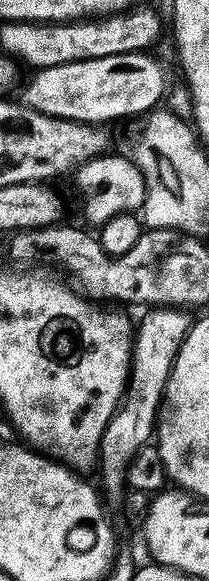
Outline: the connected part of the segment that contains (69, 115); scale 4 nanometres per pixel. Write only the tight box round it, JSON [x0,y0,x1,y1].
[21,51,168,125]

